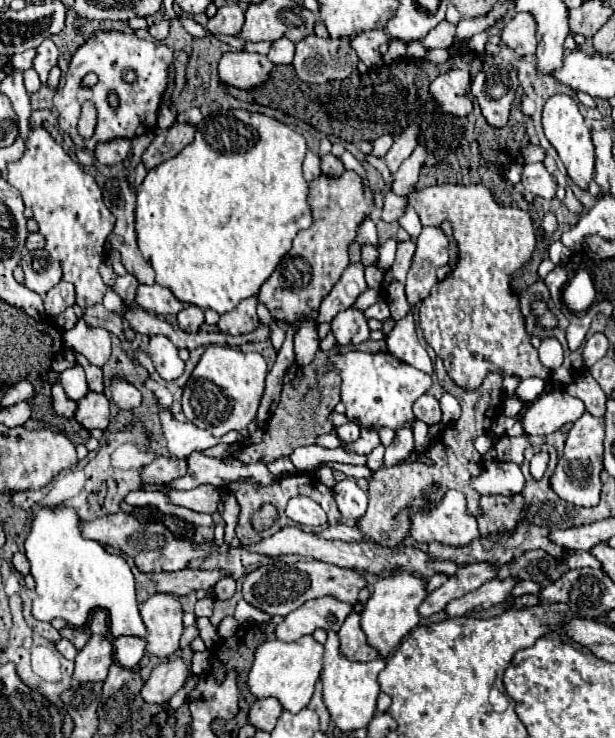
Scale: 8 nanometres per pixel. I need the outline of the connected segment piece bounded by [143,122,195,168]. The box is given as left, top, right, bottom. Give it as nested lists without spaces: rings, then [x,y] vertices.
[[[175,122],[169,130],[157,134],[149,148],[143,152],[145,168],[155,168],[161,162],[177,156],[187,144],[193,142],[195,126],[189,122]]]

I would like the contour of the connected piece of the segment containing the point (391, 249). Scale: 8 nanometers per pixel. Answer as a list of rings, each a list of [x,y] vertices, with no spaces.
[[[387,240],[383,246],[379,246],[379,260],[377,260],[379,270],[389,270],[389,266],[395,260],[395,248],[397,248],[397,240]]]

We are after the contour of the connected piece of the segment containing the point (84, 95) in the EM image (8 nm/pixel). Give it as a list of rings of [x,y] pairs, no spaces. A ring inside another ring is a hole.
[[[97,30],[91,38],[85,40],[73,54],[67,72],[61,78],[61,86],[55,90],[53,96],[53,106],[59,114],[59,128],[67,132],[75,146],[79,148],[89,148],[97,142],[109,142],[115,138],[133,138],[137,134],[153,132],[155,130],[155,118],[161,102],[161,94],[167,88],[167,74],[169,66],[173,64],[173,52],[155,40],[143,40],[135,32],[117,32],[117,30]],[[127,68],[133,68],[137,72],[137,82],[135,84],[125,84],[123,82],[123,72]],[[95,72],[99,76],[99,82],[95,86],[81,86],[81,80],[89,74]],[[117,92],[119,94],[119,108],[113,110],[107,104],[107,94]],[[85,100],[91,100],[97,108],[97,128],[95,134],[85,140],[77,132],[77,120],[79,120],[79,110]]]

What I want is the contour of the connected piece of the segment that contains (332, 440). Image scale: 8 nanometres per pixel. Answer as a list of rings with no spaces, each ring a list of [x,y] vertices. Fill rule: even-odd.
[[[329,432],[329,434],[319,436],[317,438],[317,444],[323,446],[323,448],[339,448],[339,446],[343,446],[343,440],[335,432]]]

